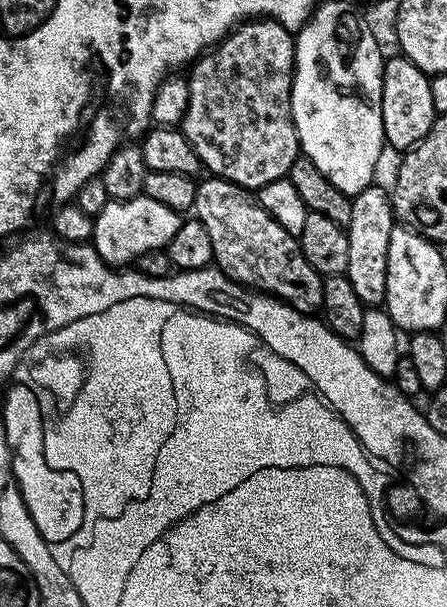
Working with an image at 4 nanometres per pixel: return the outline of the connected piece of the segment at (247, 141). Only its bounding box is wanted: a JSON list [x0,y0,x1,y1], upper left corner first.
[179,18,299,190]

